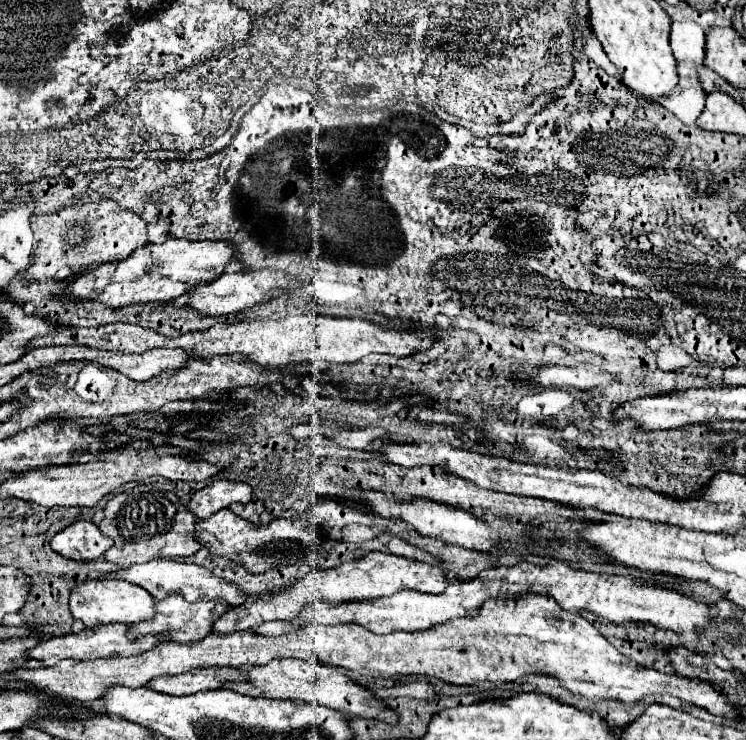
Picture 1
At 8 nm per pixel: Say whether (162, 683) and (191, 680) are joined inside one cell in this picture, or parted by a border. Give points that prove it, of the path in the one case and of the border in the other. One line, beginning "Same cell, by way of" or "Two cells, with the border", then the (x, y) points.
Same cell, by way of (176, 683)

